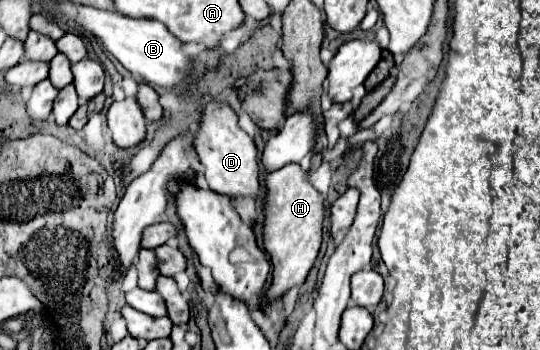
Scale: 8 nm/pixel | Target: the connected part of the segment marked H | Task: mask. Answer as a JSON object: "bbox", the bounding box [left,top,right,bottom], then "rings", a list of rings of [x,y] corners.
{"bbox":[263,164,323,298],"rings":[[[287,164],[267,174],[267,206],[263,246],[271,256],[273,282],[267,290],[269,298],[279,298],[289,288],[305,282],[321,246],[323,236],[323,196],[311,184],[309,174],[299,164]]]}

